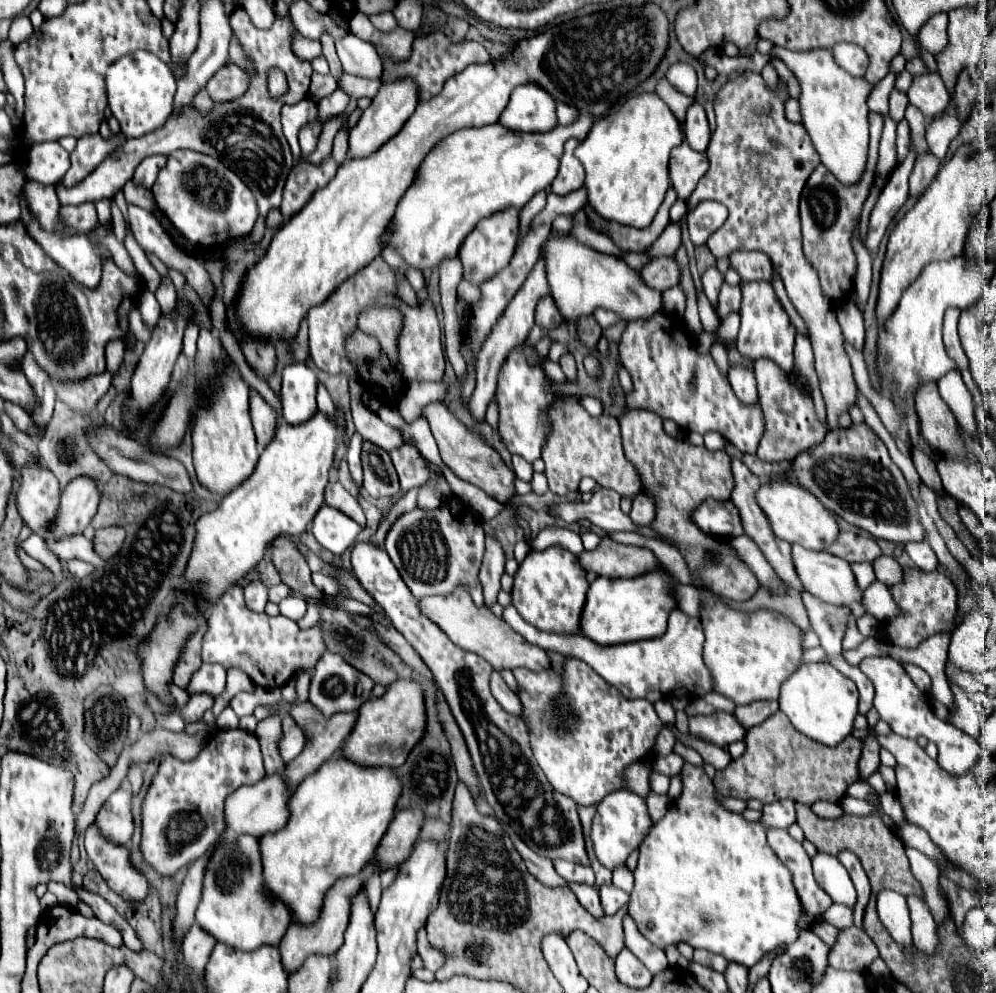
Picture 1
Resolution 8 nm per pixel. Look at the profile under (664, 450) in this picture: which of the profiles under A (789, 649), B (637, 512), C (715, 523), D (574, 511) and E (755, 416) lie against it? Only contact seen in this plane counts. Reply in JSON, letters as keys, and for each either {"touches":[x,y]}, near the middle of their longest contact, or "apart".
{"A":{"touches":[714,594]},"B":{"touches":[653,504]},"C":{"touches":[701,528]},"D":{"touches":[654,531]},"E":{"touches":[647,410]}}

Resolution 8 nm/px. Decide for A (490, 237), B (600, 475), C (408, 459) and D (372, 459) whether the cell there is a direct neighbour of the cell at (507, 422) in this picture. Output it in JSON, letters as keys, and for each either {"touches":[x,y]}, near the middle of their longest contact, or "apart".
{"A":"apart","B":{"touches":[549,423]},"C":"apart","D":"apart"}

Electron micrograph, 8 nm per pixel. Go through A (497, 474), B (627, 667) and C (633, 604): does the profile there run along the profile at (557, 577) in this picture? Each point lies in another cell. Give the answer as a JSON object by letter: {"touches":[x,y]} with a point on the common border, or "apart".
{"A":"apart","B":{"touches":[536,626]},"C":{"touches":[582,608]}}

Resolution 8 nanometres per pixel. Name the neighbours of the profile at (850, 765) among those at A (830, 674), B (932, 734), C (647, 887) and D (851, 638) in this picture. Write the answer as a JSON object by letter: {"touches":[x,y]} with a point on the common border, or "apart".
{"A":{"touches":[809,736]},"B":"apart","C":{"touches":[780,798]},"D":"apart"}

